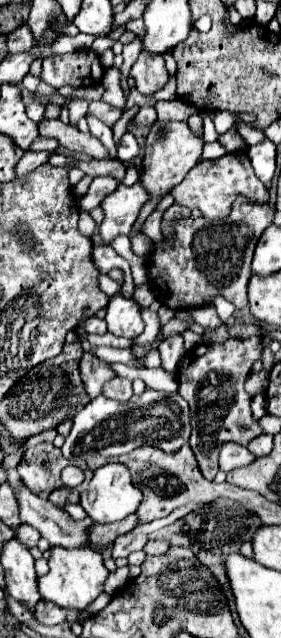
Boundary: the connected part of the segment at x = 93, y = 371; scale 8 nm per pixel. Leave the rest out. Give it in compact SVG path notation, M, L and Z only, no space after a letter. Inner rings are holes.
M92 354L82 356L80 374L82 374L82 382L86 386L86 394L90 398L100 396L102 394L102 384L106 384L106 380L110 380L110 376L114 376L112 368L106 362L92 356Z

